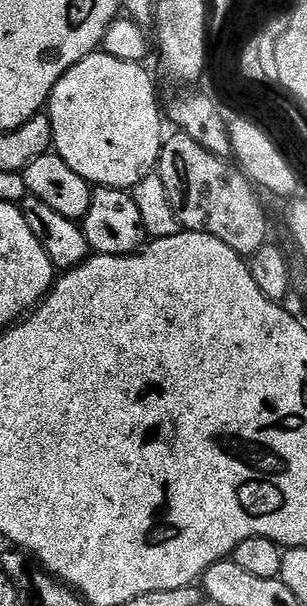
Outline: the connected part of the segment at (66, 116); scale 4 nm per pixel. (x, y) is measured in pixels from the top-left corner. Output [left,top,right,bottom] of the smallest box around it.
[47,53,163,189]

